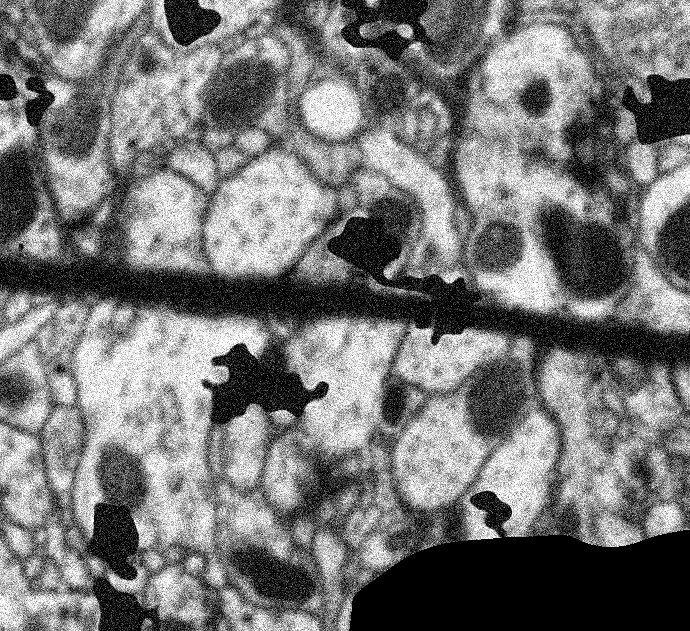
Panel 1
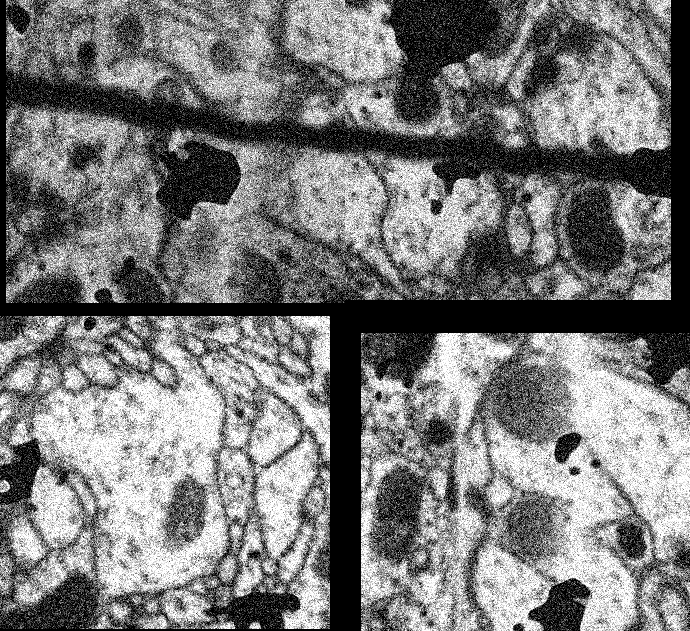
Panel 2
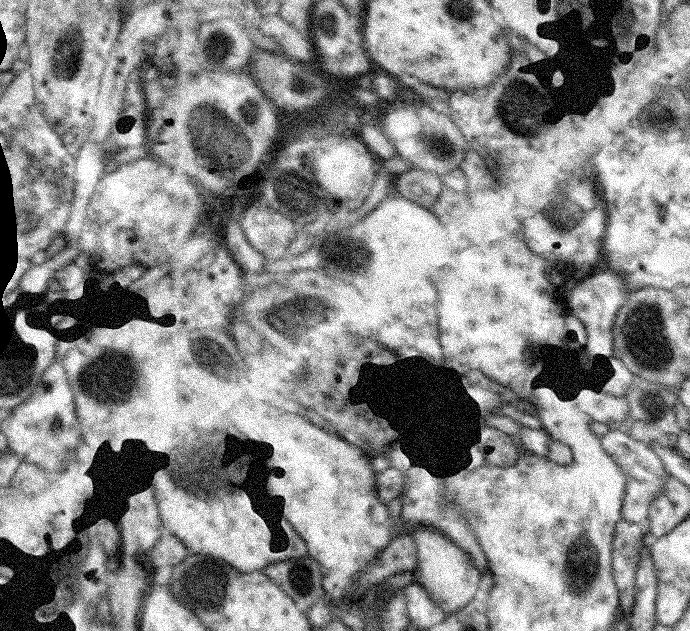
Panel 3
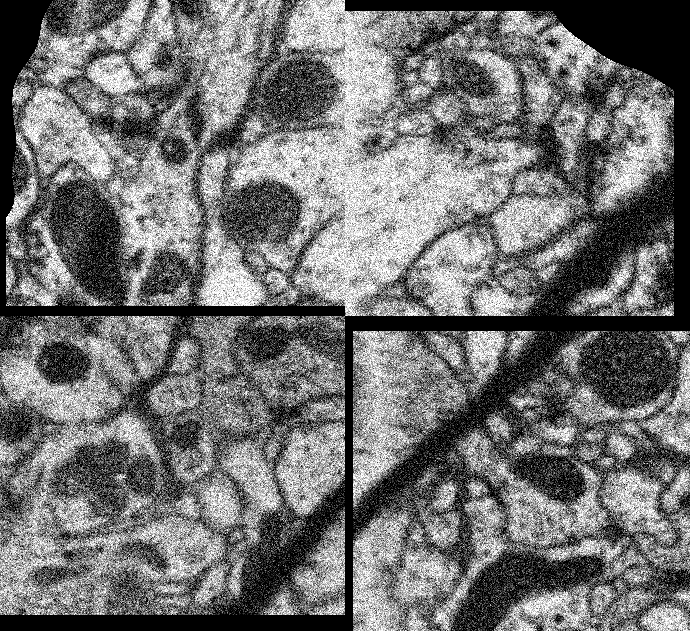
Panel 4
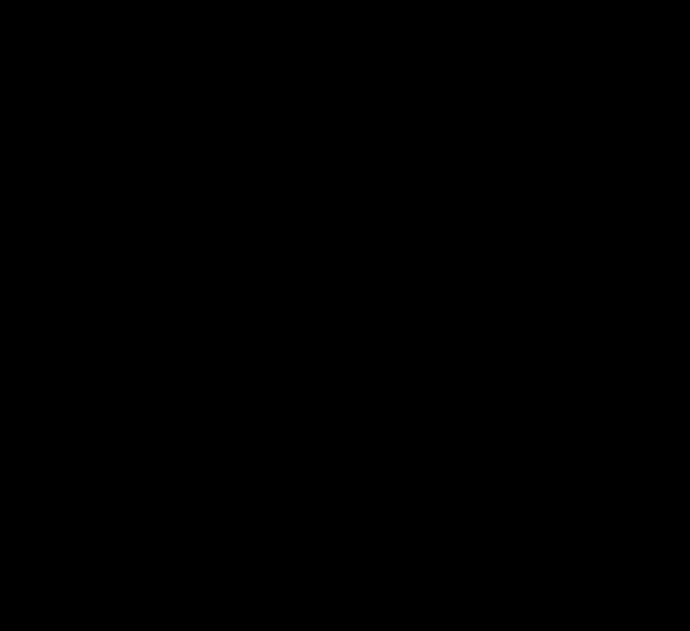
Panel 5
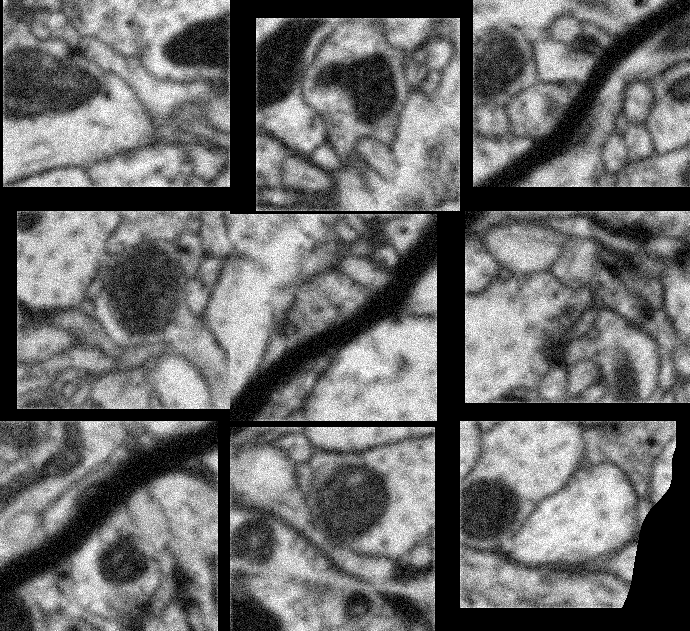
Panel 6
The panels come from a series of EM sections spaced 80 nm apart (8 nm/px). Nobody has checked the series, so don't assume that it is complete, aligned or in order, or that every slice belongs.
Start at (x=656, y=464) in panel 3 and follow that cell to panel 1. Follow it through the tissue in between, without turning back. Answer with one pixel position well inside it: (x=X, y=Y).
(x=58, y=340)

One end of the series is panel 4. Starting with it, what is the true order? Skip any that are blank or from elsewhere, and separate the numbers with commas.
4, 6, 1, 2, 3

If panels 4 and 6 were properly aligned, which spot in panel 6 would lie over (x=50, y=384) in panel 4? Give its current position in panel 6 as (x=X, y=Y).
(x=95, y=556)

